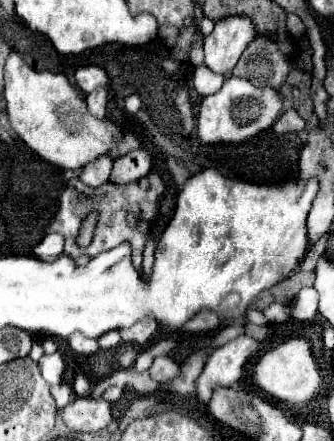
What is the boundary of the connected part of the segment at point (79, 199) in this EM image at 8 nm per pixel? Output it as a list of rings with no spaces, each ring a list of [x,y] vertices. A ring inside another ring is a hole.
[[[149,172],[145,178],[131,182],[131,184],[117,186],[117,184],[107,182],[101,188],[89,188],[89,186],[81,184],[79,178],[73,178],[61,194],[61,206],[57,210],[57,216],[47,226],[47,232],[63,234],[65,236],[65,254],[75,260],[75,258],[79,258],[79,246],[73,244],[73,238],[77,238],[77,234],[81,232],[81,224],[83,224],[85,216],[89,216],[95,210],[95,212],[99,212],[99,220],[95,226],[93,242],[89,244],[89,256],[97,256],[127,240],[133,246],[133,264],[137,264],[137,268],[141,268],[141,256],[143,256],[143,246],[147,240],[149,224],[157,212],[157,198],[163,194],[163,190],[165,190],[165,184],[159,178],[159,174],[155,174],[155,172]]]

